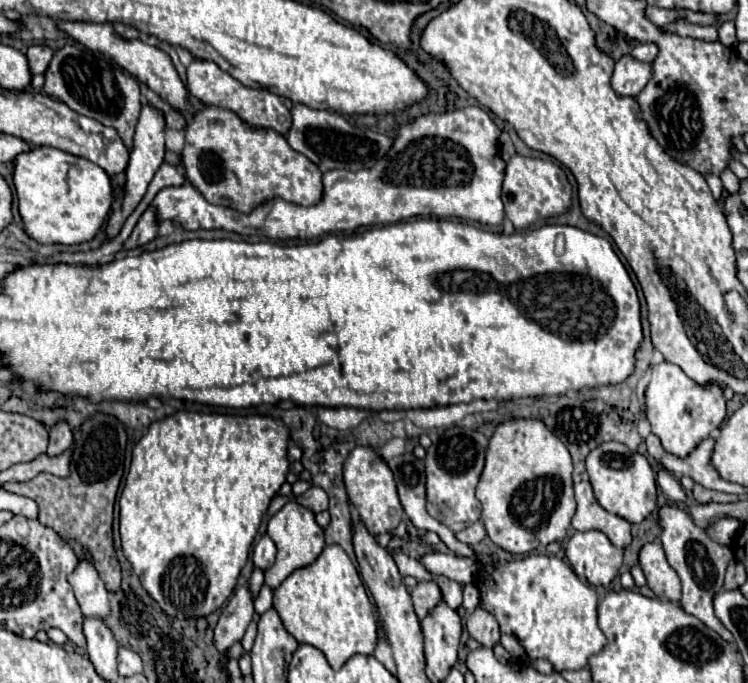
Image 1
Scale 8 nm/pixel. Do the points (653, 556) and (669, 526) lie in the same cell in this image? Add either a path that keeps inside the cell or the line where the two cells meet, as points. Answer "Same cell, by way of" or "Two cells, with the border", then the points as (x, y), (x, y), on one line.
Two cells, with the border (658, 540), (663, 547), (668, 563), (674, 568), (678, 577), (680, 577), (682, 584), (680, 604)

